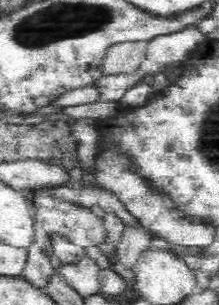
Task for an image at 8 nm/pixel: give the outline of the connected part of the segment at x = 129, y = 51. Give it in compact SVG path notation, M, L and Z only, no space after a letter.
M149 41L120 43L112 46L103 61L105 76L137 70L147 56Z

